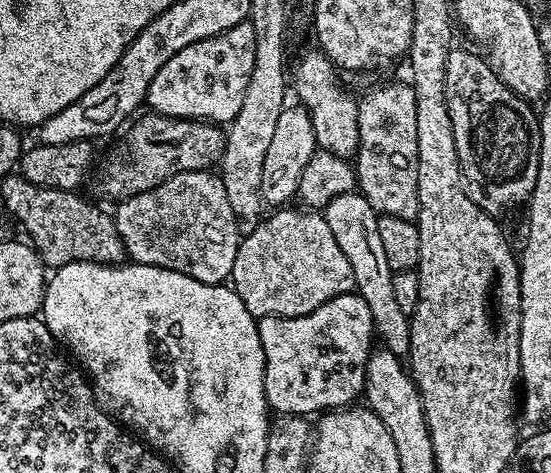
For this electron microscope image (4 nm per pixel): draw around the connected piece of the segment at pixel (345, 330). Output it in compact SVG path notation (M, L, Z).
M354 291L346 292L304 316L258 317L259 337L265 354L265 382L262 388L272 413L310 417L311 412L322 414L354 405L358 401L355 399L363 396L365 366L373 341L365 338L365 314L357 314L357 306L351 306L355 295Z

